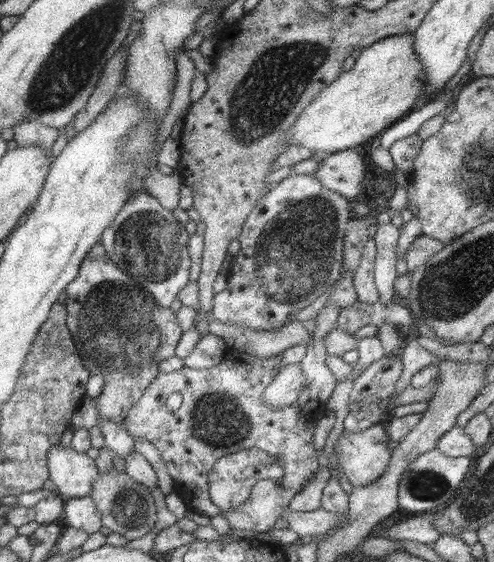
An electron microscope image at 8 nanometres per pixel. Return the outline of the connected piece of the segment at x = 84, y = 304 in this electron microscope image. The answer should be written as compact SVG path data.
M97 242L87 252L79 265L79 271L73 281L70 281L64 289L67 296L66 325L71 333L71 339L79 353L81 365L91 375L103 374L104 383L102 393L95 399L97 408L97 424L99 428L104 422L121 424L127 416L129 409L141 398L153 377L157 375L157 365L174 355L174 349L181 337L182 331L175 314L169 308L161 308L155 304L155 299L143 286L135 283L124 271L113 263L103 245Z

